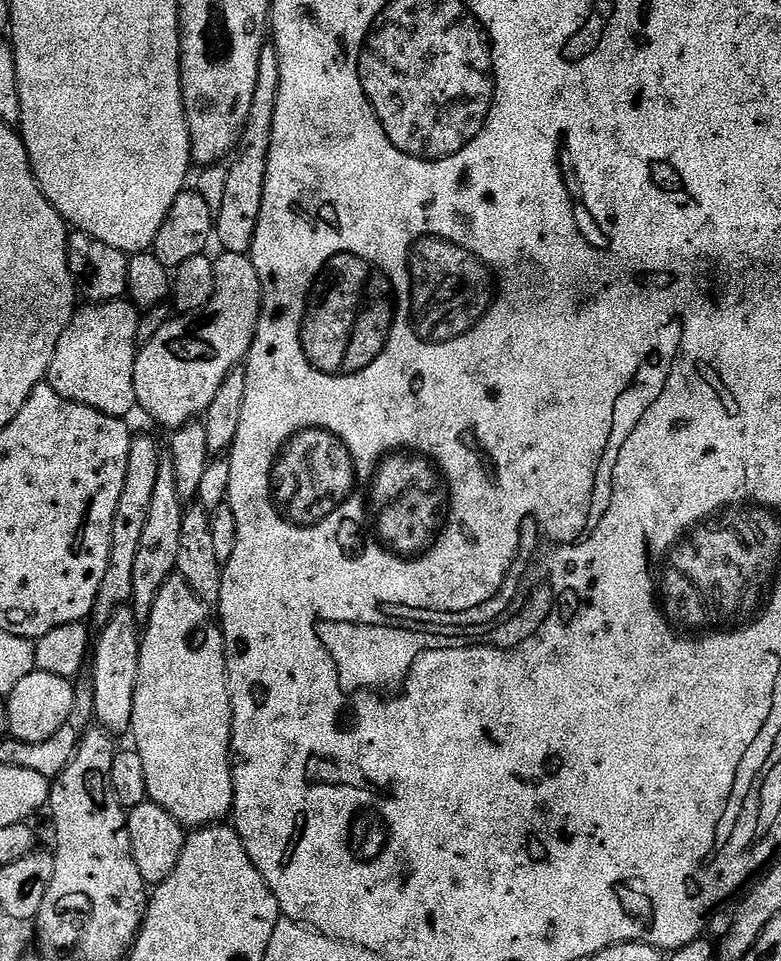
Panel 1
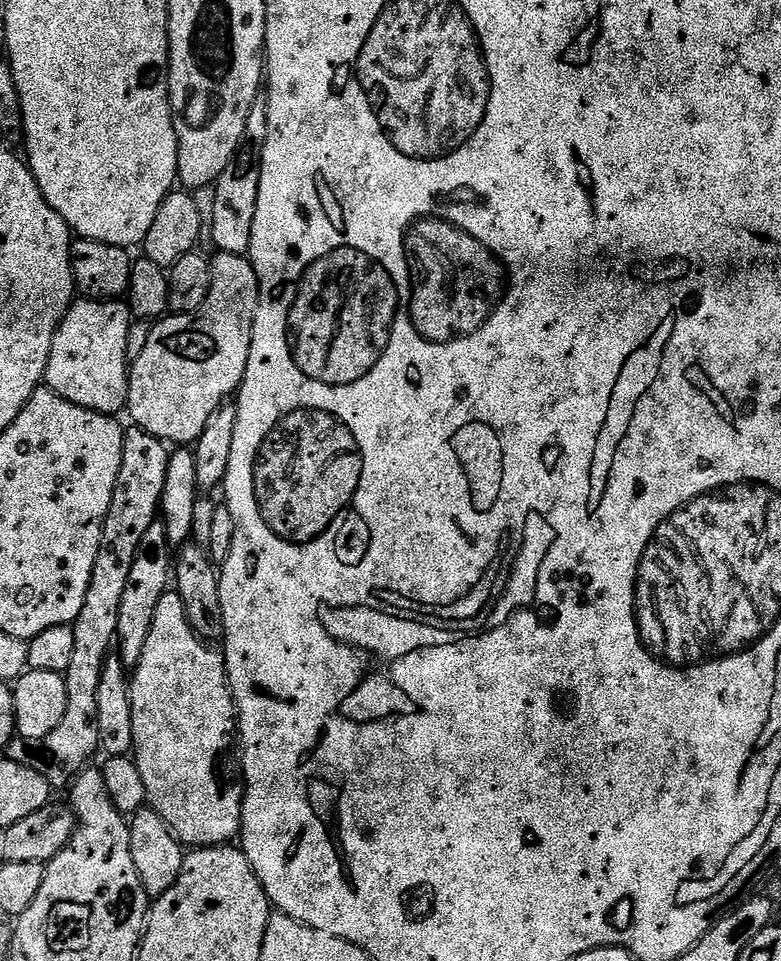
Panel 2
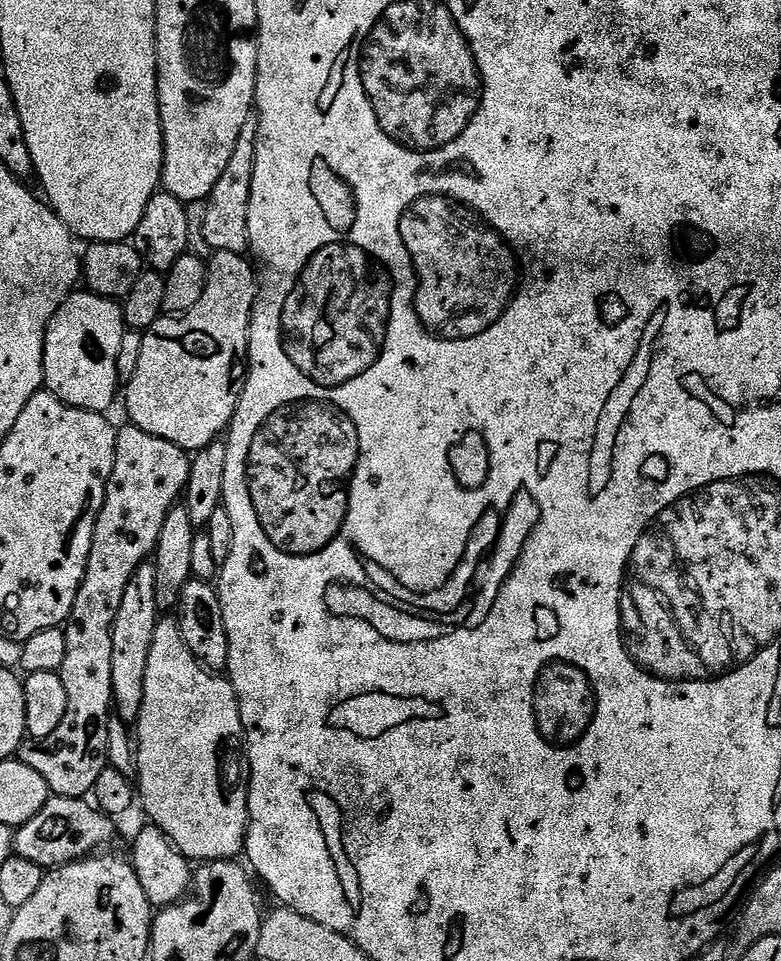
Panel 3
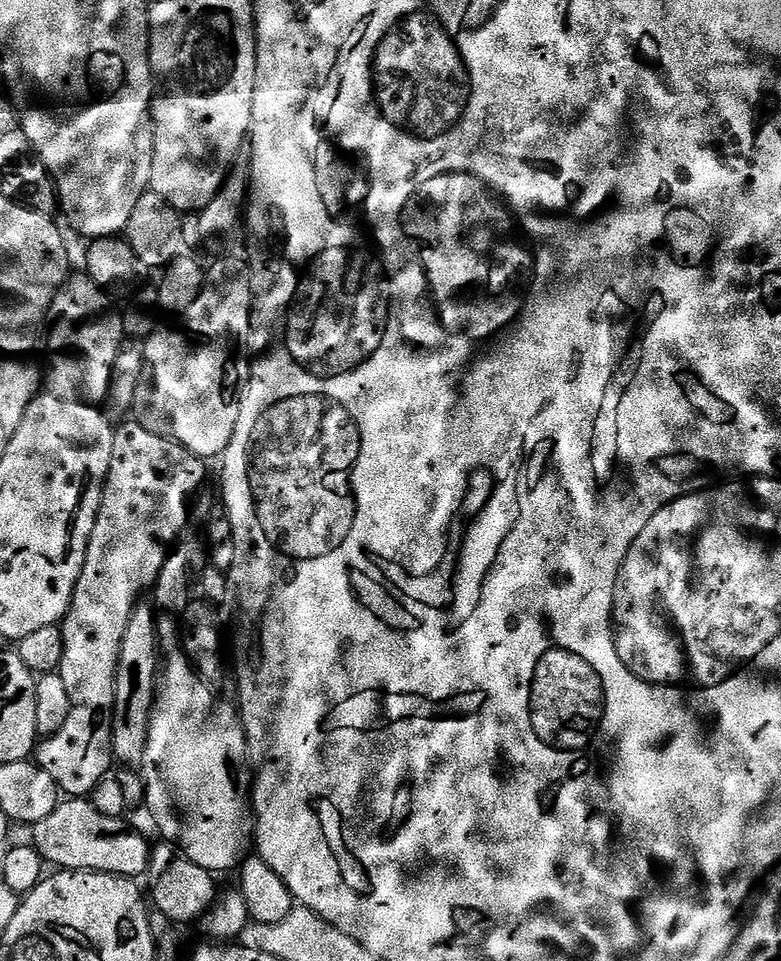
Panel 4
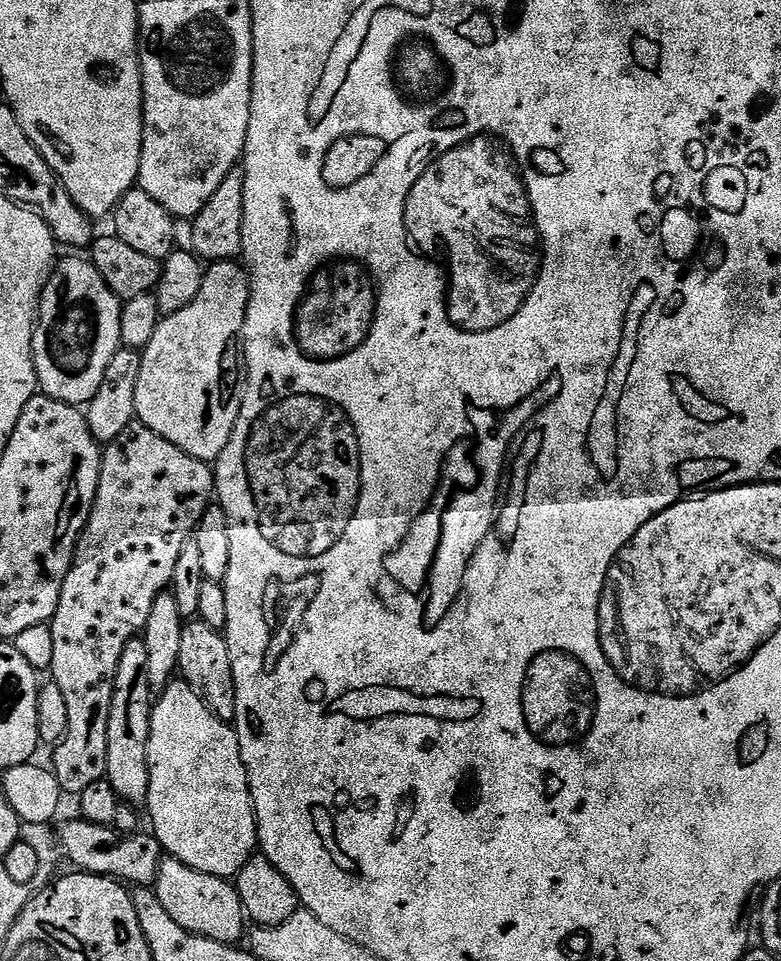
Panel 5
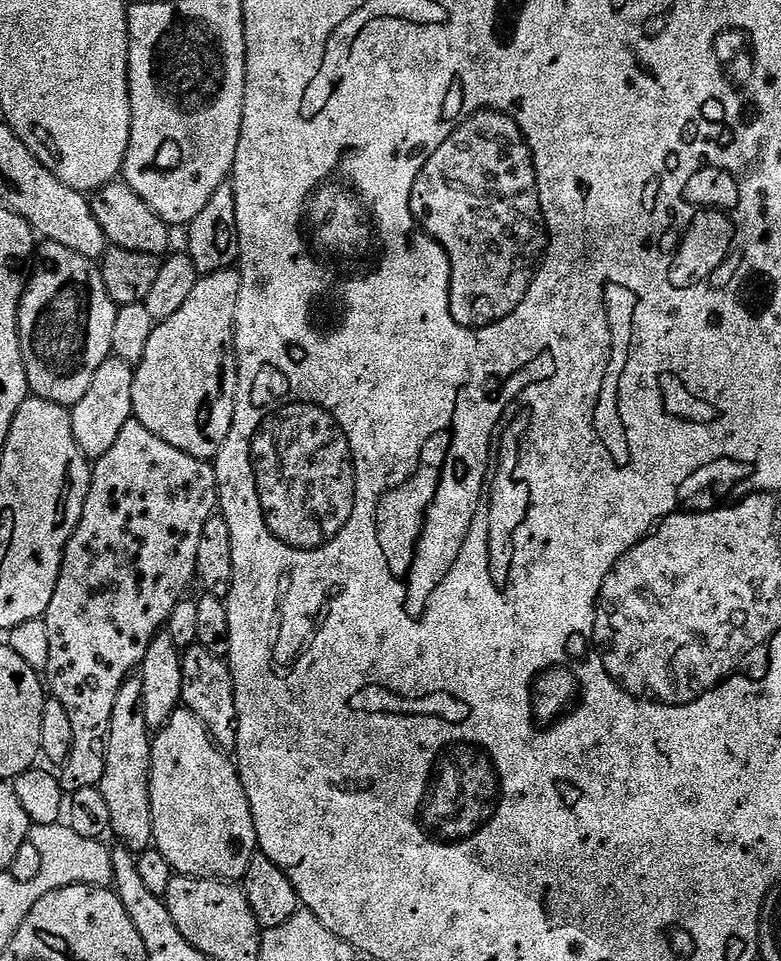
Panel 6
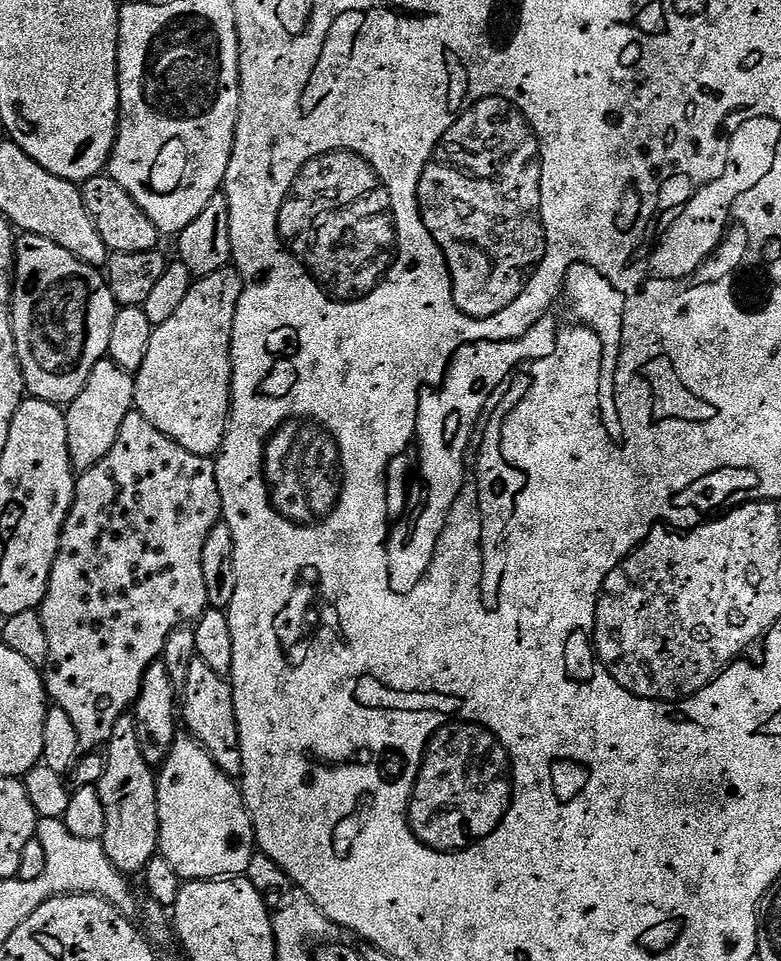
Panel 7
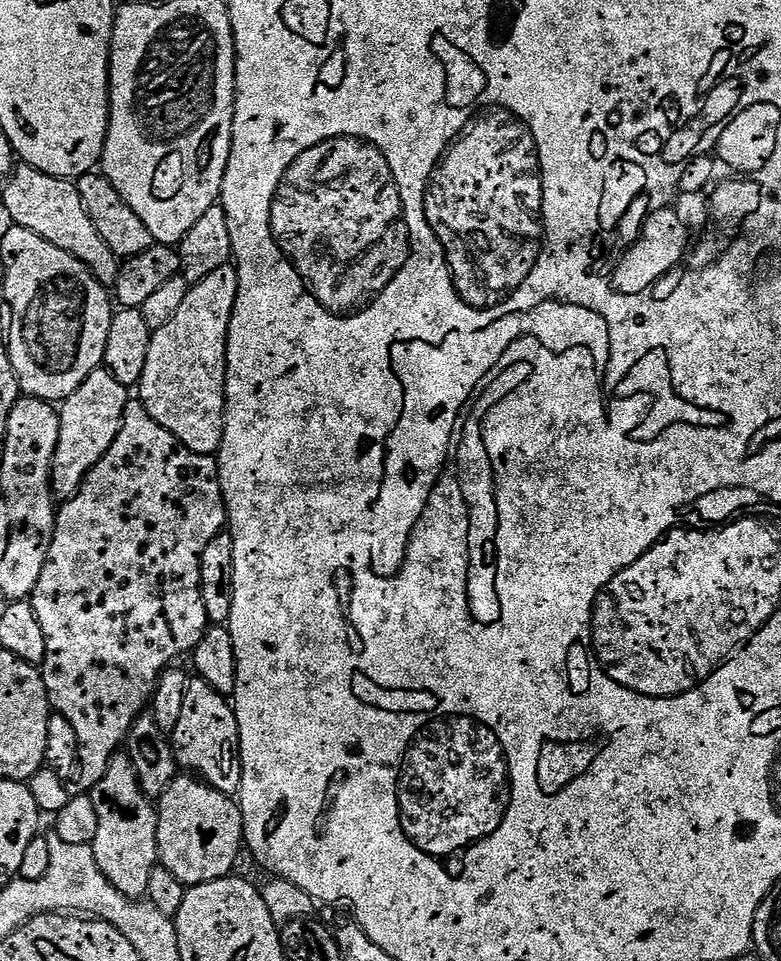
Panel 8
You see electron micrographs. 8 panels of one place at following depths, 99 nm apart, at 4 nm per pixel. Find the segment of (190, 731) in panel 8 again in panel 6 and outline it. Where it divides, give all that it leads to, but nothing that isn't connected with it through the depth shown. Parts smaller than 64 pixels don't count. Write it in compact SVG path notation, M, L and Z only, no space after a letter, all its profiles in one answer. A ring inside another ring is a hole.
M199 642L182 652L182 704L189 708L204 723L212 740L220 748L232 750L236 747L238 734L238 710L234 698L234 682L223 655L211 652Z

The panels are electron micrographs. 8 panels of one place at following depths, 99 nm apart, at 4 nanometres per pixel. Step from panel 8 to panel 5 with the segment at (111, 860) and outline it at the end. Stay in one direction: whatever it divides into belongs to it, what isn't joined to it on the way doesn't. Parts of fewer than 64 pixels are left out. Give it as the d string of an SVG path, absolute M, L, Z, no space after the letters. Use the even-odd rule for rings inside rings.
M143 639L131 640L118 658L118 670L112 691L110 730L106 742L106 779L114 786L117 796L125 804L144 806L150 790L150 766L148 765L148 739L154 693L146 678L146 646Z

